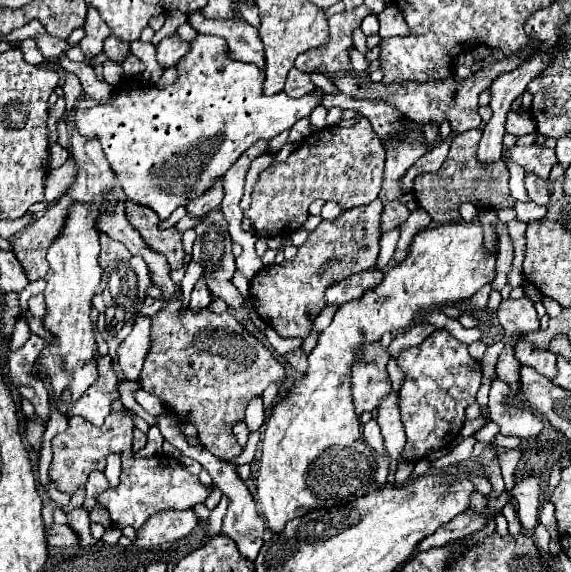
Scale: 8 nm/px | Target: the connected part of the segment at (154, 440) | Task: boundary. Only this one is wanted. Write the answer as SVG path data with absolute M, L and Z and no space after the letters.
M157 423L150 427L147 432L147 444L146 446L135 453L135 458L150 457L158 454L163 454L163 441L164 438L159 430Z

